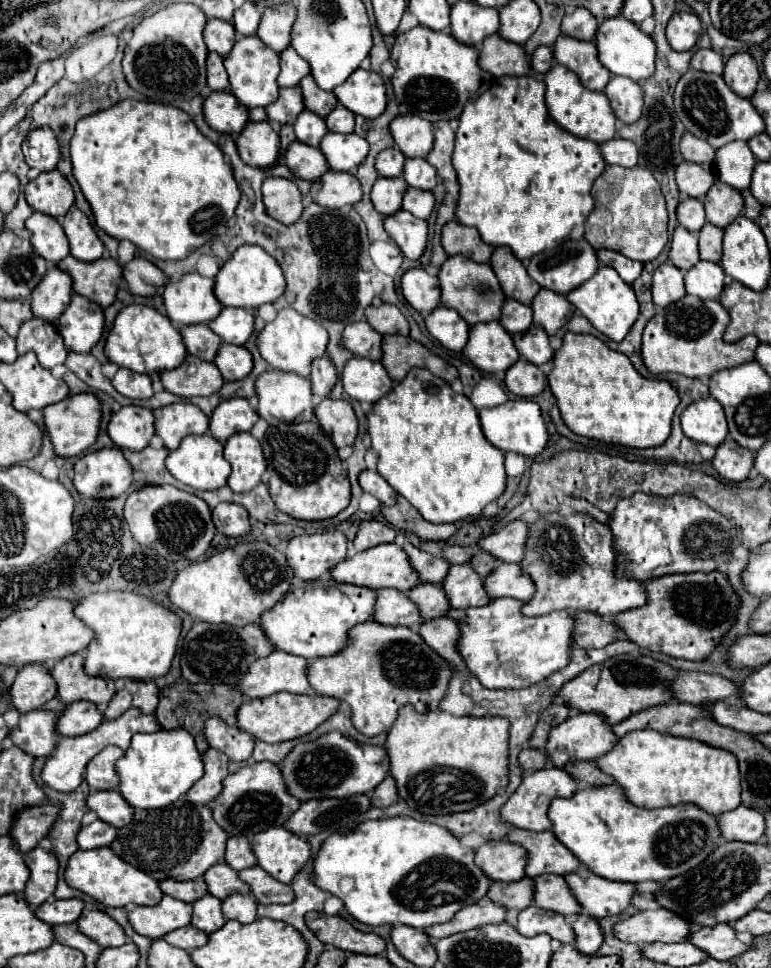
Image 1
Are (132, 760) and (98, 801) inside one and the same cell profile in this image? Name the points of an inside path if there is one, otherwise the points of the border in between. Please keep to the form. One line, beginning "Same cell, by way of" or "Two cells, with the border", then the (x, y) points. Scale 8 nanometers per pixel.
Two cells, with the border (119, 790), (119, 793), (122, 793), (123, 799), (126, 799), (126, 802), (135, 809)

